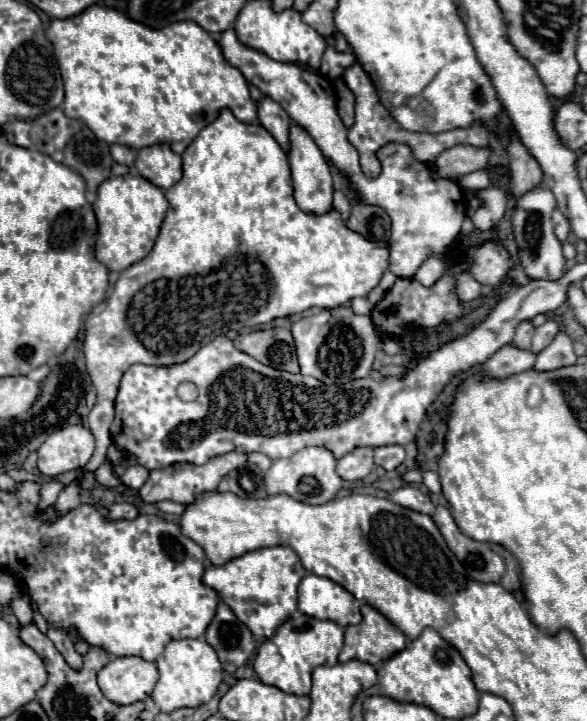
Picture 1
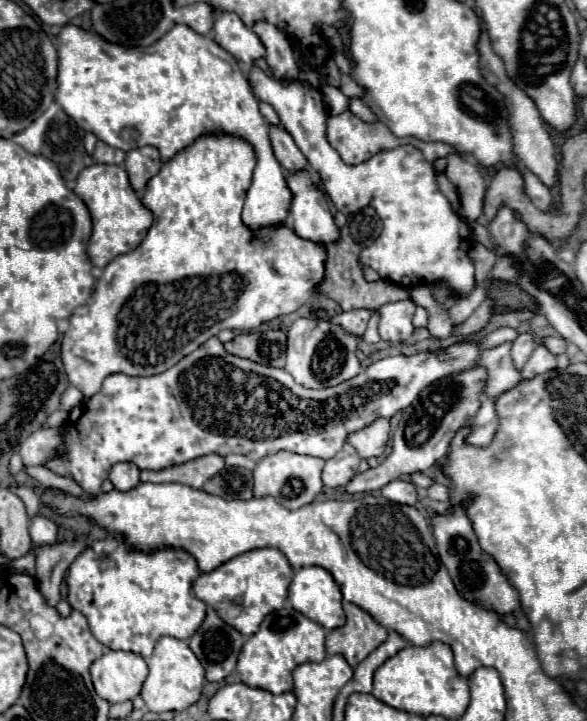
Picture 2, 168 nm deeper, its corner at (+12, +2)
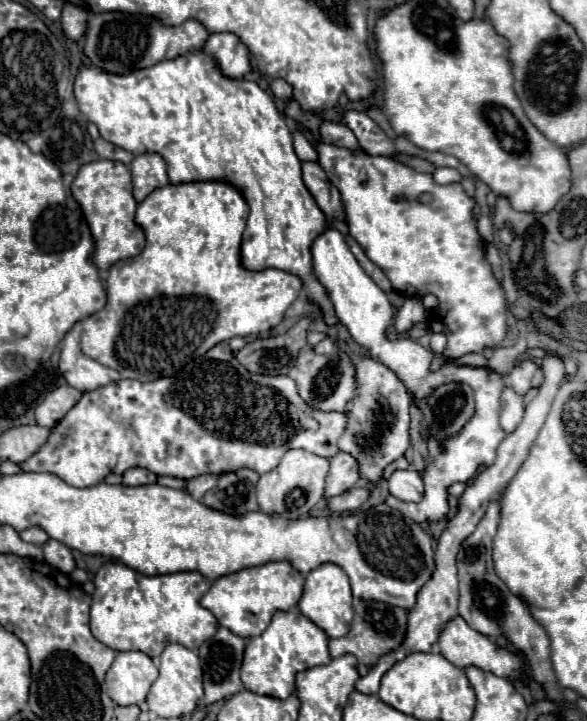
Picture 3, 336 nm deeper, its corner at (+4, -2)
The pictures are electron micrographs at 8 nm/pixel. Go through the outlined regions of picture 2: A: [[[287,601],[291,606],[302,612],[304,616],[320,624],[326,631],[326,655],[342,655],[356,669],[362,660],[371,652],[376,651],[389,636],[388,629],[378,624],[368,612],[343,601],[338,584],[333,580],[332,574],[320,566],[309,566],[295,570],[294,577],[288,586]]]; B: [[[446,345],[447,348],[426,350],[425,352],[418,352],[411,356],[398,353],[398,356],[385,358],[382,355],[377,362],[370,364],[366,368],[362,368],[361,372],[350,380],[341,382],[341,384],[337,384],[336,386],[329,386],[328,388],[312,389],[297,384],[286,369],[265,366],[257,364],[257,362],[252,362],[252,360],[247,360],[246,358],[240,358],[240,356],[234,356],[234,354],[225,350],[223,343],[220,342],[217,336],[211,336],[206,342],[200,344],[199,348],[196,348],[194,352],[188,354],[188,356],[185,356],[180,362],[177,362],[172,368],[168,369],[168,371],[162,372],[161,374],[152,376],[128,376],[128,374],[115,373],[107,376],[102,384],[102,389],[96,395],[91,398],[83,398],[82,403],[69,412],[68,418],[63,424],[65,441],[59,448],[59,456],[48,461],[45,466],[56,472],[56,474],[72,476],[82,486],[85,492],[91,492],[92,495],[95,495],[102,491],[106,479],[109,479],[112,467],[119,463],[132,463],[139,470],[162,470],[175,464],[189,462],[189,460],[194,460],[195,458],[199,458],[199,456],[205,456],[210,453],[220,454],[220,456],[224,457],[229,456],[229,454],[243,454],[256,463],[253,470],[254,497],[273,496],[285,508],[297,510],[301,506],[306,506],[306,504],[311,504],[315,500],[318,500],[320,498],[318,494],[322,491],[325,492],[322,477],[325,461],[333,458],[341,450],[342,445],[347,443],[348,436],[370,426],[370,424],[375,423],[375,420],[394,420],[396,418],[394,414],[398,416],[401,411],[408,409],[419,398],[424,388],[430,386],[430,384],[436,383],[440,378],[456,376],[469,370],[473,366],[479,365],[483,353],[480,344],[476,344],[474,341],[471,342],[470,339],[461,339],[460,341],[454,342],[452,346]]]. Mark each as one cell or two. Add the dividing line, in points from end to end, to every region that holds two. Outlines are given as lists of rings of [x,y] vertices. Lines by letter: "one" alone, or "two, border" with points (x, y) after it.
A: two, border (343, 601), (344, 623), (340, 627), (333, 627), (327, 631)
B: two, border (324, 461), (321, 457), (314, 455), (281, 449), (265, 455), (257, 463)

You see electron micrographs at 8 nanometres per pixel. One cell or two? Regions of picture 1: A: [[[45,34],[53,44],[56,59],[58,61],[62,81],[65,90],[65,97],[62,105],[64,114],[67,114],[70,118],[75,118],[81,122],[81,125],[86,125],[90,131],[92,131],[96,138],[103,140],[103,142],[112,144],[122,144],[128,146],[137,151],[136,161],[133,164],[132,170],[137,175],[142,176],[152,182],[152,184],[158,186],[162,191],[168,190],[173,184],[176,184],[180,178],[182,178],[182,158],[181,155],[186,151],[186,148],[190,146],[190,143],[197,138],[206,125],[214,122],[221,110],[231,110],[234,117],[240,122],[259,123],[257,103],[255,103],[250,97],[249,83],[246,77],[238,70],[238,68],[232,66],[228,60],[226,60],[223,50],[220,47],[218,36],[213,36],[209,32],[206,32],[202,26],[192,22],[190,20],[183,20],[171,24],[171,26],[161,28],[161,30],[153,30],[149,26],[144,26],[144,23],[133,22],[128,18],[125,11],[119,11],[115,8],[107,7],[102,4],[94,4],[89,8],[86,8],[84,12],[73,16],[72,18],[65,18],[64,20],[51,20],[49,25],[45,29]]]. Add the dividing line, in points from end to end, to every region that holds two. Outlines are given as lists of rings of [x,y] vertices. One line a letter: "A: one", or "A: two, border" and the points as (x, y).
A: two, border (137, 151), (148, 145), (165, 143), (180, 155)

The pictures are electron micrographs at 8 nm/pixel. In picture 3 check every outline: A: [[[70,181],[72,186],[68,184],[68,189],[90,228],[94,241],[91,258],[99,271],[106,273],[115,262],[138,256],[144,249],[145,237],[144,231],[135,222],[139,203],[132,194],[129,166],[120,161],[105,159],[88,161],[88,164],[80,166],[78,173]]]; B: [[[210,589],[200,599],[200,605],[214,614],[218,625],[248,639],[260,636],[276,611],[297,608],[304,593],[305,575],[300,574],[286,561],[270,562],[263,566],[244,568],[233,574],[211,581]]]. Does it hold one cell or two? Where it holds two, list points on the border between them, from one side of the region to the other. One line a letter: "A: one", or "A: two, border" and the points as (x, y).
A: one
B: one

